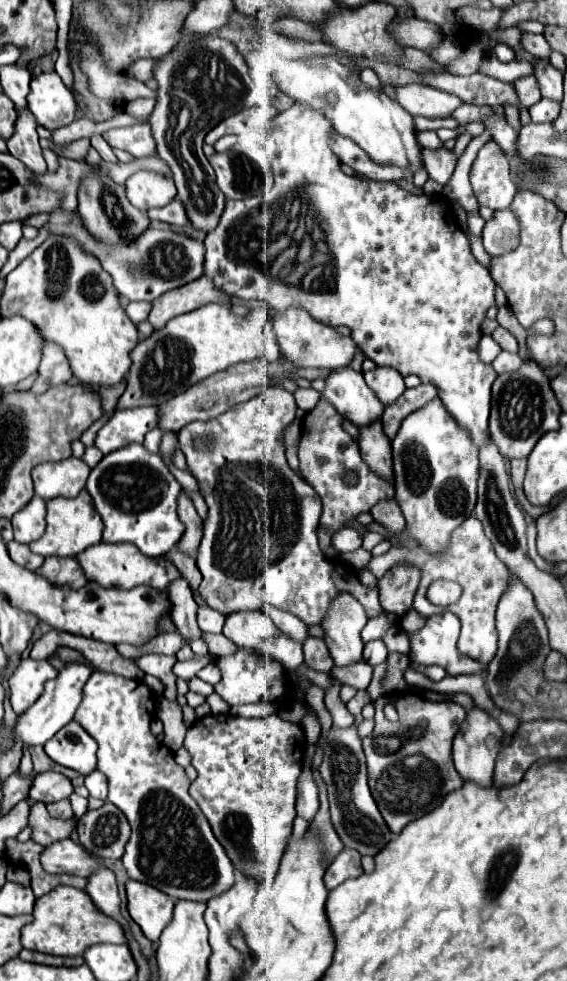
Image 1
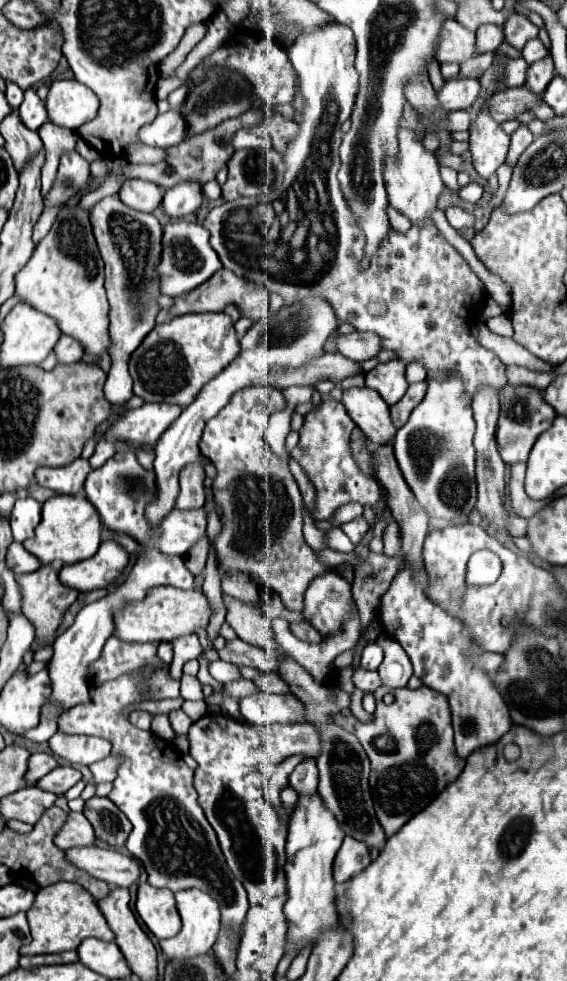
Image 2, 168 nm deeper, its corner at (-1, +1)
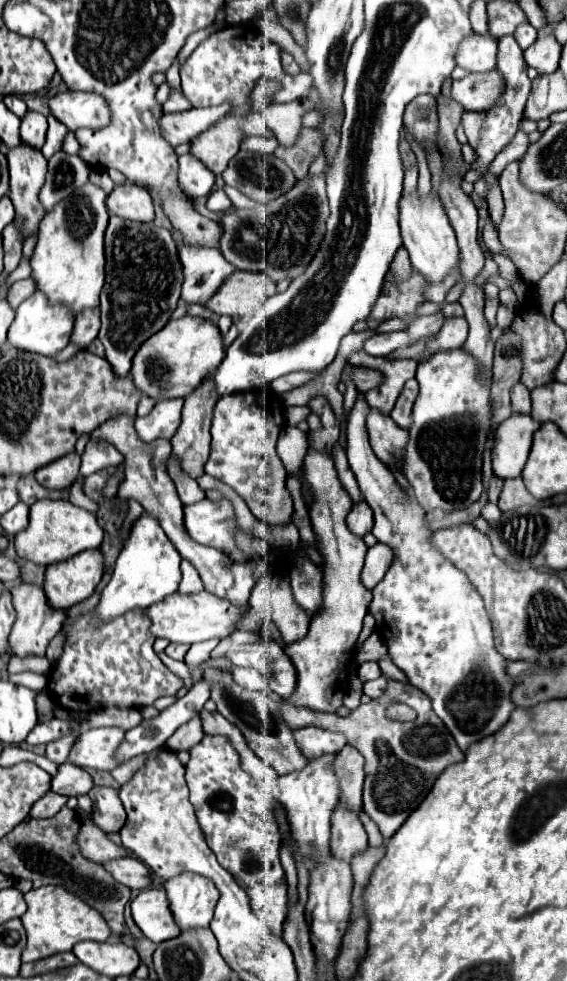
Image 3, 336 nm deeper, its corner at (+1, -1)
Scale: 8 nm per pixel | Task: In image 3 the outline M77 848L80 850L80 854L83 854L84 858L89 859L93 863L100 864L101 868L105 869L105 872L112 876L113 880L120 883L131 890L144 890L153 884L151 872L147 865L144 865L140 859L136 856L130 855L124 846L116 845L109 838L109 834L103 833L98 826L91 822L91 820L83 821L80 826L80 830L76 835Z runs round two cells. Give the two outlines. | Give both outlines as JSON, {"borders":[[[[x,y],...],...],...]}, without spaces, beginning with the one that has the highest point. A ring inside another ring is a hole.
{"borders":[[[[91,820],[81,823],[75,840],[80,854],[93,863],[99,864],[129,855],[124,846],[119,847],[113,843],[109,834],[103,833]]],[[[127,855],[99,863],[105,872],[112,876],[113,880],[131,890],[144,890],[153,884],[151,872],[147,865],[144,865],[136,856]]]]}

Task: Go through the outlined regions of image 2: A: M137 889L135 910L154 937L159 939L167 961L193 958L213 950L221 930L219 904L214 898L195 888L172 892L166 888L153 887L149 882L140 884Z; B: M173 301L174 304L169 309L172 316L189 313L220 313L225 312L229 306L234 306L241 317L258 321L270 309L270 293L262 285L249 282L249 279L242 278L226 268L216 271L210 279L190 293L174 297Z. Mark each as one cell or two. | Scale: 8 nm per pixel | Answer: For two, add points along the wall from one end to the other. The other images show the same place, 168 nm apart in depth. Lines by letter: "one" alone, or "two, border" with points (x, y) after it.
A: two, border (174, 892), (173, 897), (175, 908), (180, 917), (180, 927), (175, 935), (159, 940)
B: one

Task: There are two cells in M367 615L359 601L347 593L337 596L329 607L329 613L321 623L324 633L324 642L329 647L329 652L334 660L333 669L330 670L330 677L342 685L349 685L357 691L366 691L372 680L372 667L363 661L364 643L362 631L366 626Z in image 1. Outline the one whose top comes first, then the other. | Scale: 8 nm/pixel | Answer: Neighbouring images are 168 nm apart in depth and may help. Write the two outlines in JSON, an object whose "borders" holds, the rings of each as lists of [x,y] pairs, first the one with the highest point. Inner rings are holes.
{"borders":[[[[343,593],[333,600],[321,627],[334,665],[345,667],[364,663],[362,631],[368,620],[363,606],[353,596]]],[[[367,663],[345,667],[334,665],[330,670],[330,677],[342,685],[353,686],[357,691],[366,691],[372,680],[372,667]]]]}

